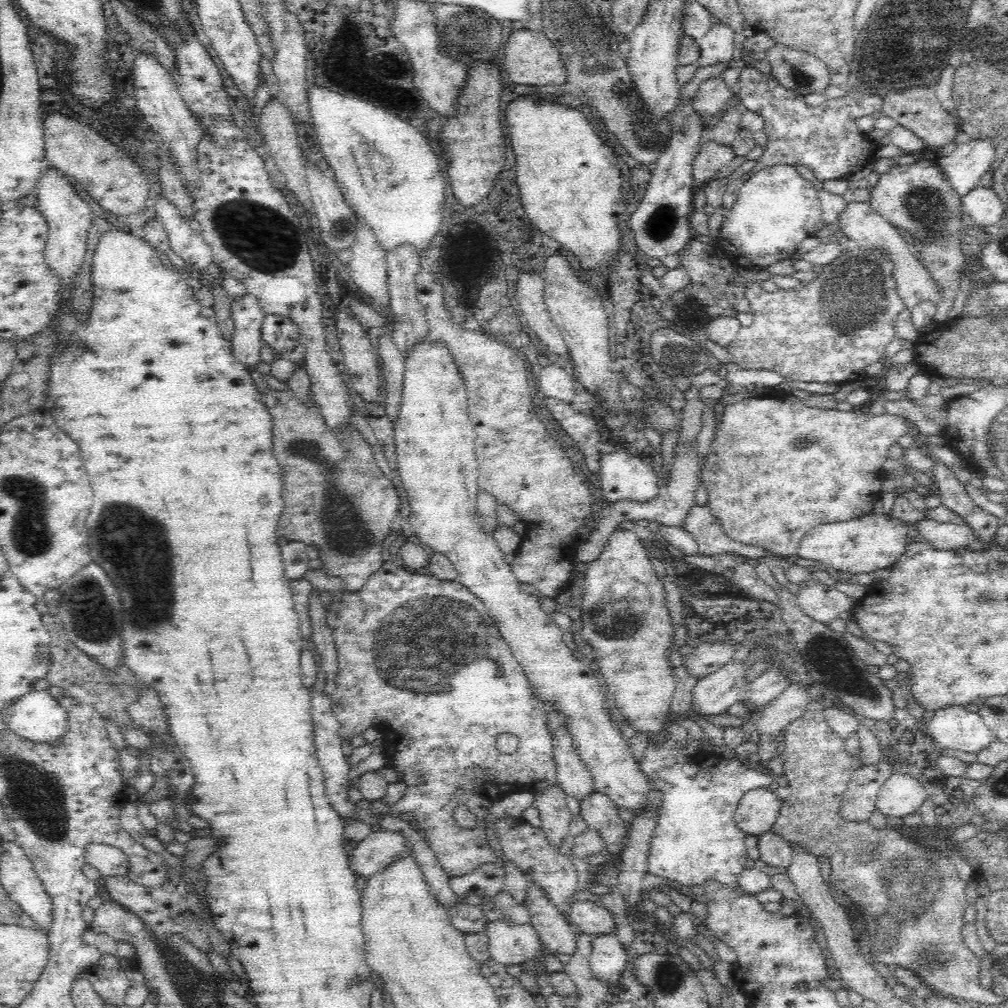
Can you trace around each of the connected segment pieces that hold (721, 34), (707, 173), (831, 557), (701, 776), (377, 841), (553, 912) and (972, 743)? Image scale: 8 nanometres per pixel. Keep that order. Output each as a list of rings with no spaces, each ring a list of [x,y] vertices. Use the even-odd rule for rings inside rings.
[[[714,20],[709,34],[697,43],[701,48],[699,67],[722,64],[727,69],[737,64],[734,62],[734,31],[728,25]]]
[[[704,142],[693,166],[694,186],[706,185],[717,178],[717,174],[735,158],[730,147],[716,142]]]
[[[874,513],[856,517],[851,521],[838,521],[832,524],[819,524],[803,536],[797,548],[796,557],[806,560],[818,560],[830,568],[840,572],[875,572],[882,568],[892,567],[892,562],[904,554],[908,525],[891,515],[878,515]]]
[[[673,739],[666,741],[661,749],[658,747],[654,749],[654,745],[650,743],[646,748],[641,770],[649,780],[655,782],[664,797],[663,809],[648,852],[647,872],[685,885],[698,884],[704,887],[708,878],[713,878],[722,884],[730,884],[739,879],[748,858],[744,847],[747,834],[735,823],[739,800],[752,788],[766,788],[774,777],[766,771],[756,772],[752,768],[747,768],[736,760],[720,760],[714,766],[706,766],[706,762],[700,760],[700,757],[684,755]]]
[[[371,831],[347,854],[348,865],[357,877],[367,879],[375,872],[384,870],[404,850],[409,849],[401,834]]]
[[[520,871],[526,879],[523,901],[529,910],[529,924],[536,930],[539,941],[552,955],[568,954],[571,957],[578,948],[577,934],[572,930],[574,926],[566,914],[562,914],[562,909],[550,902],[539,882]]]
[[[948,707],[934,711],[934,717],[925,723],[926,733],[947,752],[960,750],[960,752],[968,752],[968,754],[978,754],[997,740],[979,713],[970,712],[966,707]]]

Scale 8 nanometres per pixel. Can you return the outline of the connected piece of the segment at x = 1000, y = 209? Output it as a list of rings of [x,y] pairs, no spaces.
[[[979,185],[960,199],[961,212],[966,212],[970,222],[980,227],[992,226],[1006,214],[1002,201],[990,188]]]

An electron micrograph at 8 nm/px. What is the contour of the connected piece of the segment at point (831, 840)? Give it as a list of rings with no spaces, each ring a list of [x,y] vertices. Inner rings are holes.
[[[809,700],[805,715],[788,726],[787,731],[785,732],[785,737],[783,738],[783,751],[780,753],[780,757],[784,765],[784,775],[786,779],[789,780],[790,794],[783,800],[780,814],[778,815],[774,826],[771,828],[771,831],[774,834],[780,835],[788,843],[797,842],[800,846],[803,846],[808,852],[811,852],[816,857],[828,856],[828,860],[831,862],[829,880],[836,884],[840,890],[848,894],[848,896],[852,898],[852,902],[854,902],[854,904],[858,904],[859,908],[861,908],[864,913],[866,927],[871,936],[871,953],[874,960],[876,960],[878,964],[882,964],[887,967],[899,966],[912,970],[914,974],[917,974],[920,978],[925,980],[927,988],[940,992],[940,994],[943,994],[946,997],[956,998],[957,1000],[974,1000],[974,1002],[981,1002],[982,1004],[989,1005],[998,1005],[1005,1002],[1007,1000],[1006,997],[998,996],[993,993],[992,990],[984,989],[979,985],[978,973],[981,958],[972,953],[972,951],[968,950],[968,947],[964,944],[961,934],[962,928],[967,925],[962,919],[964,908],[967,907],[966,893],[964,890],[967,882],[964,881],[958,875],[955,868],[946,861],[946,852],[945,856],[936,856],[937,853],[935,850],[934,854],[932,854],[932,850],[930,850],[930,848],[918,846],[918,844],[914,844],[912,840],[905,838],[904,834],[900,832],[900,827],[887,826],[884,829],[876,830],[873,827],[870,827],[868,821],[863,823],[842,821],[842,817],[840,817],[840,802],[844,791],[852,778],[853,772],[858,768],[861,768],[861,760],[859,755],[852,757],[850,754],[846,753],[844,741],[842,741],[840,737],[836,736],[836,733],[832,732],[832,729],[829,727],[829,724],[825,719],[823,708],[816,700]]]

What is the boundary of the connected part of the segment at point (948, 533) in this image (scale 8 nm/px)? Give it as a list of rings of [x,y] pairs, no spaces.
[[[925,518],[917,522],[914,527],[918,532],[919,540],[932,545],[932,548],[943,551],[954,551],[955,548],[965,548],[974,539],[974,533],[968,525],[957,525],[954,523],[940,523]]]

